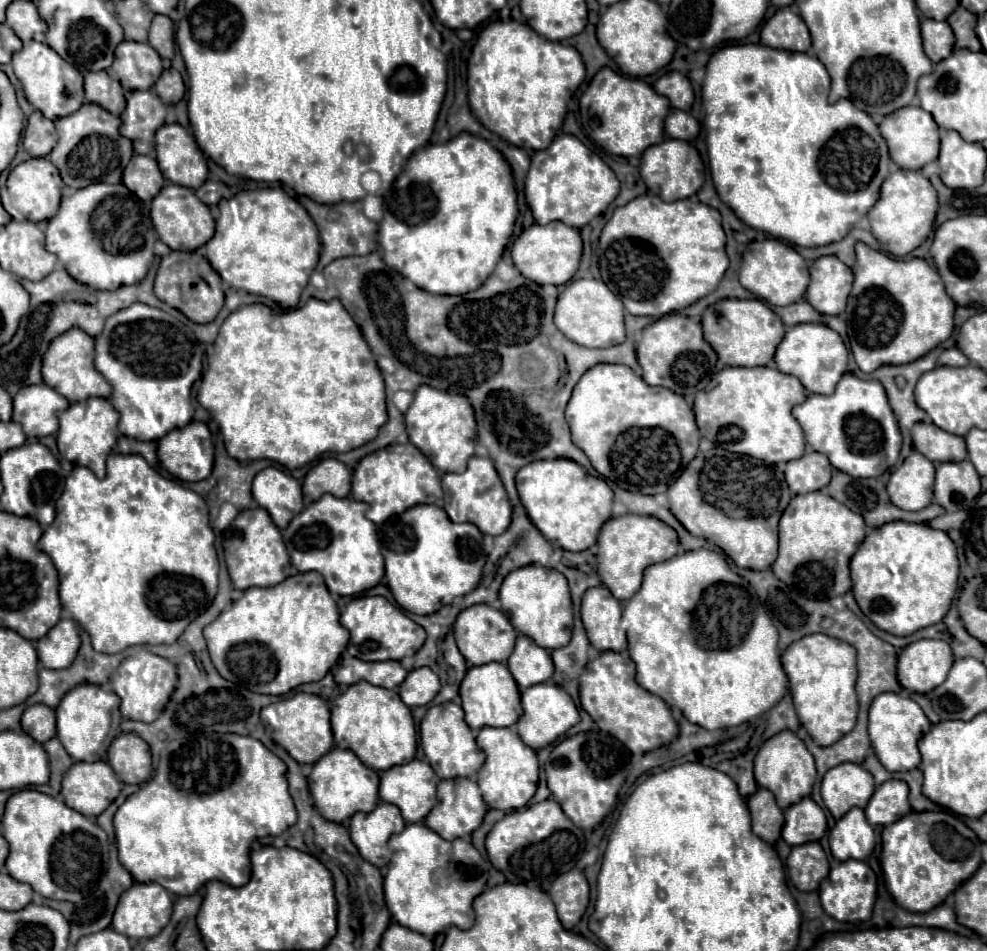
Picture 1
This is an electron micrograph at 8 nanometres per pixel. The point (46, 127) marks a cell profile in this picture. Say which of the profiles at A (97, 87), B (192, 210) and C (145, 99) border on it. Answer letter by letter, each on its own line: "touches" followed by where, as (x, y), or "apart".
A: apart
B: apart
C: apart

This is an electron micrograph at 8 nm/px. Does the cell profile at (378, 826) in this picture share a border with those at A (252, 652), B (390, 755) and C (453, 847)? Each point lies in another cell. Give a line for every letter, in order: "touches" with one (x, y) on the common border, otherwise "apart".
A: apart
B: apart
C: touches (388, 847)

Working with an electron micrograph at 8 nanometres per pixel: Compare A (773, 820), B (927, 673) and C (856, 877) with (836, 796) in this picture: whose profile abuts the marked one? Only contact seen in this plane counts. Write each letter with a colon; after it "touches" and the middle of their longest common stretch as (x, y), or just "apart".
A: apart
B: apart
C: apart

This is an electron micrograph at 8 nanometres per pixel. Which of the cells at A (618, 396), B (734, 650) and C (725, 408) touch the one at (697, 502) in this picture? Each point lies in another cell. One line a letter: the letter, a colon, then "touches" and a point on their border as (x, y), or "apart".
A: touches (684, 469)
B: touches (722, 553)
C: touches (742, 454)

